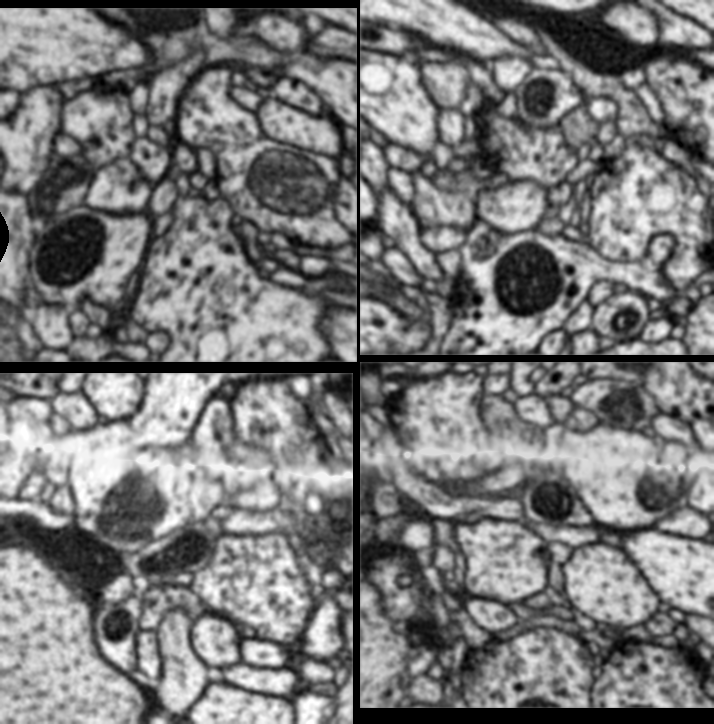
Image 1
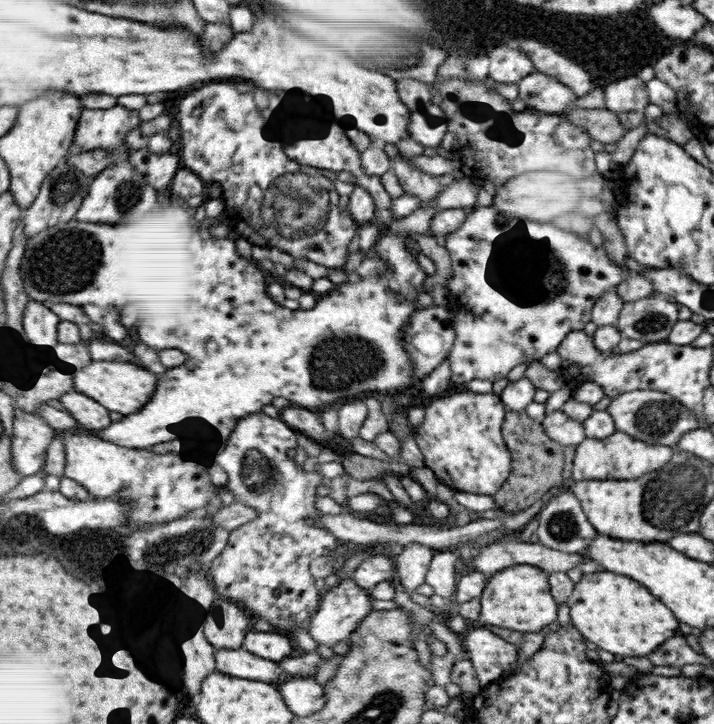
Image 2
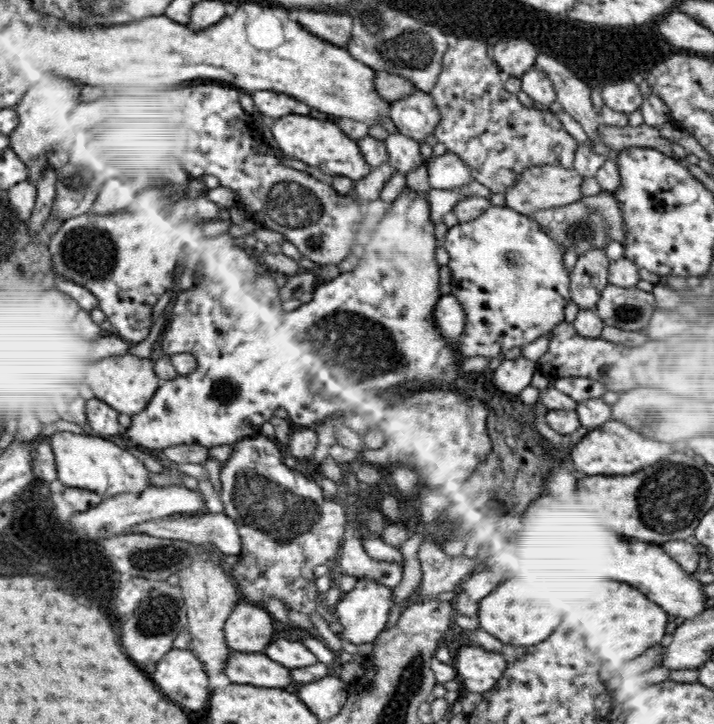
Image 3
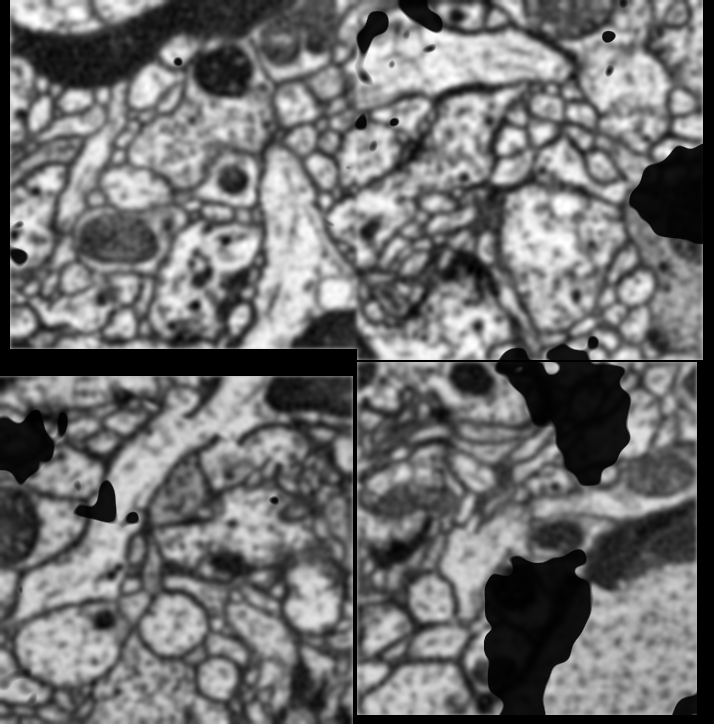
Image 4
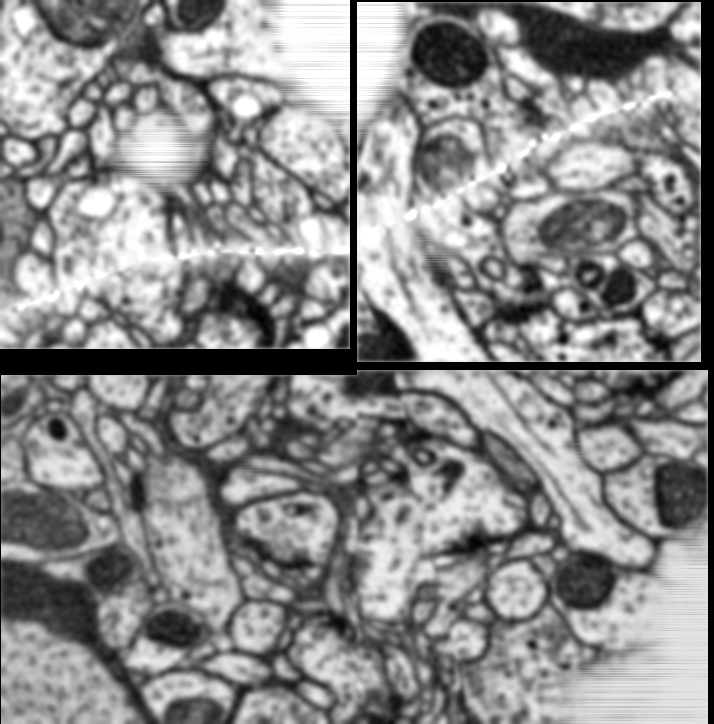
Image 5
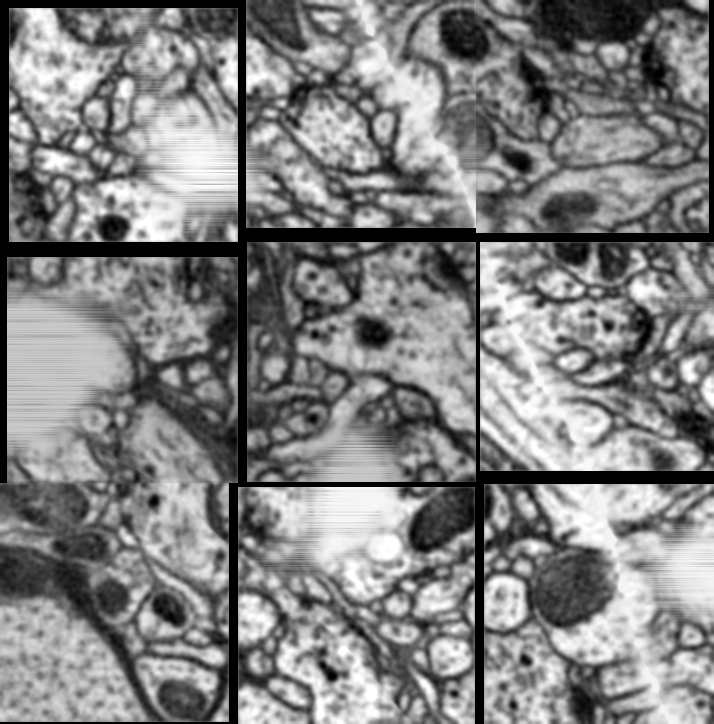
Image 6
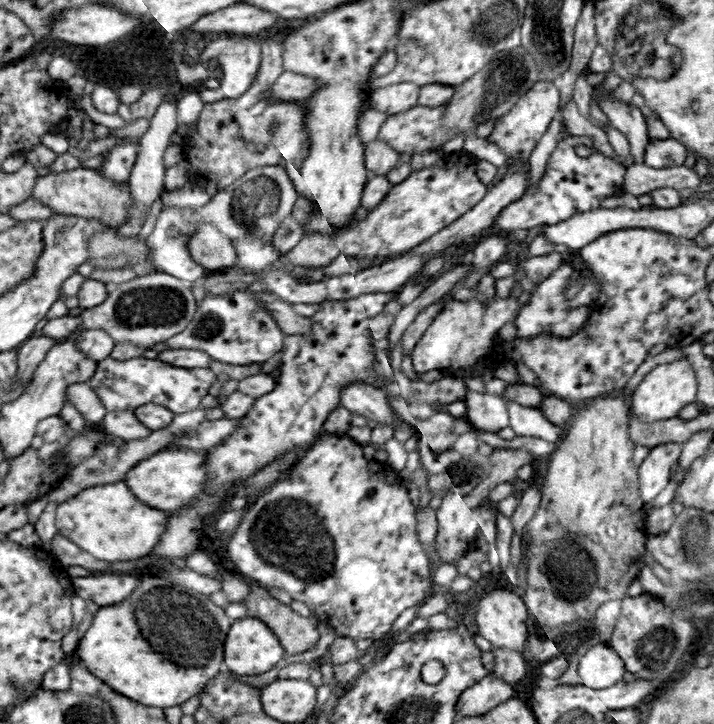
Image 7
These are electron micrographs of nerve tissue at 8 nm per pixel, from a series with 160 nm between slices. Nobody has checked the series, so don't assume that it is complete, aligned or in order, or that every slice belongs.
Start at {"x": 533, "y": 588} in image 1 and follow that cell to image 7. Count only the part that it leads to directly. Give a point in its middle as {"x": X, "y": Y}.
{"x": 252, "y": 648}

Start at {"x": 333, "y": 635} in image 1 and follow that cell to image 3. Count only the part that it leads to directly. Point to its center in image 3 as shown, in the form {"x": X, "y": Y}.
{"x": 362, "y": 613}

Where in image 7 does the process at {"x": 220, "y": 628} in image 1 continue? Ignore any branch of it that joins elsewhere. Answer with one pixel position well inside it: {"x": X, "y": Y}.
{"x": 500, "y": 620}

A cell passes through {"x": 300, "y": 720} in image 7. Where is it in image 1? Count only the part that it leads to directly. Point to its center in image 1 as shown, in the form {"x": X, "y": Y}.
{"x": 490, "y": 616}

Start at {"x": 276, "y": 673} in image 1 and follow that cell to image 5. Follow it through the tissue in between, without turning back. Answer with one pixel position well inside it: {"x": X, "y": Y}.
{"x": 251, "y": 671}

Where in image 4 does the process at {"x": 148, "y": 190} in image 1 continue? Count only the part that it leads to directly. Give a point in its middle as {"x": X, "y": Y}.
{"x": 560, "y": 163}

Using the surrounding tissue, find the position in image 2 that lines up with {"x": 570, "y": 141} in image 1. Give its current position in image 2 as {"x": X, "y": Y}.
{"x": 581, "y": 144}

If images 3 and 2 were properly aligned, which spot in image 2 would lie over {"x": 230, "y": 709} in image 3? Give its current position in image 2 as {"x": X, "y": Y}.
{"x": 209, "y": 696}

